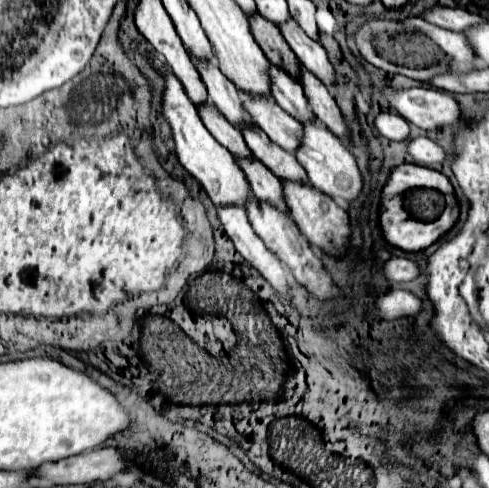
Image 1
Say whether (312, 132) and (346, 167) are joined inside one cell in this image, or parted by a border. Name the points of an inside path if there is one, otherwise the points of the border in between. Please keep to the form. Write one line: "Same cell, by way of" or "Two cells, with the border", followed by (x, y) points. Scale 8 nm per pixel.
Same cell, by way of (328, 150)

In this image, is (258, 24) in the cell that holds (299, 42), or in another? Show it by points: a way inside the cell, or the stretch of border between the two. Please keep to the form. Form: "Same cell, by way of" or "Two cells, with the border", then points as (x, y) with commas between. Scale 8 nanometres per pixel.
Two cells, with the border (280, 27), (280, 30), (282, 31), (282, 36), (290, 45), (290, 48), (292, 48), (294, 54), (300, 59), (301, 65)

